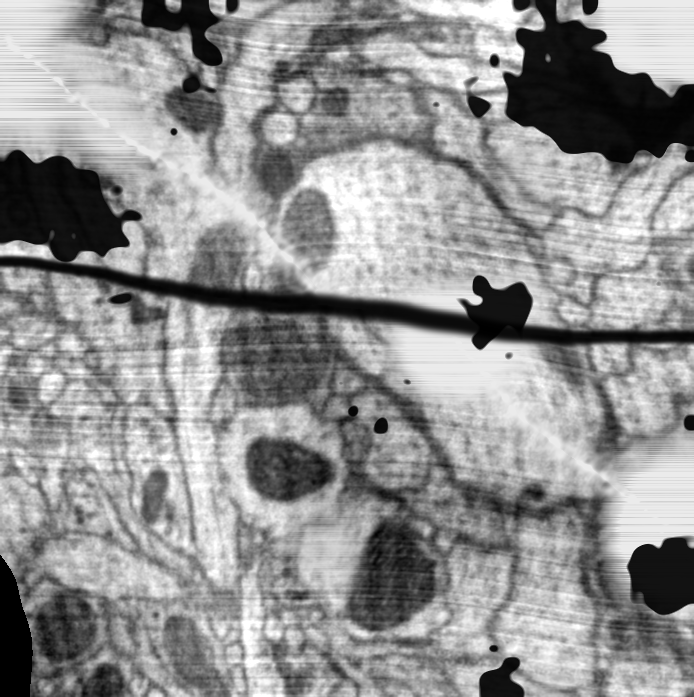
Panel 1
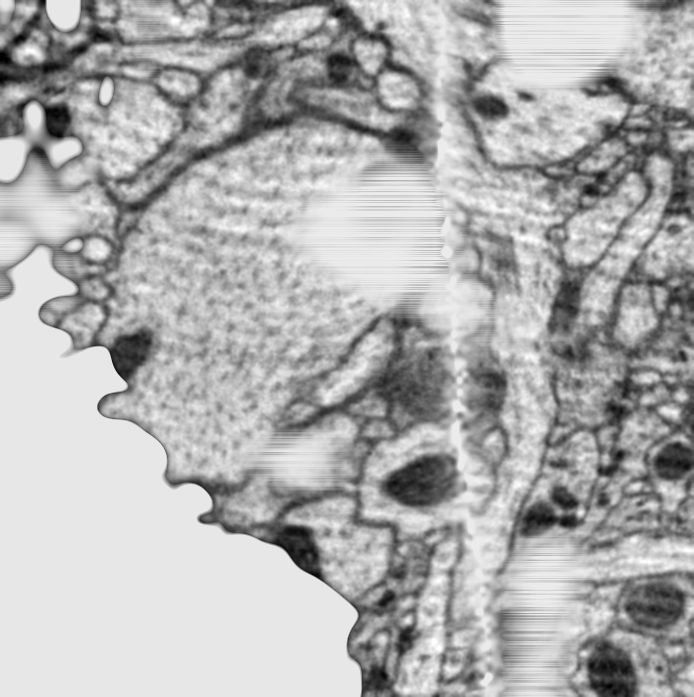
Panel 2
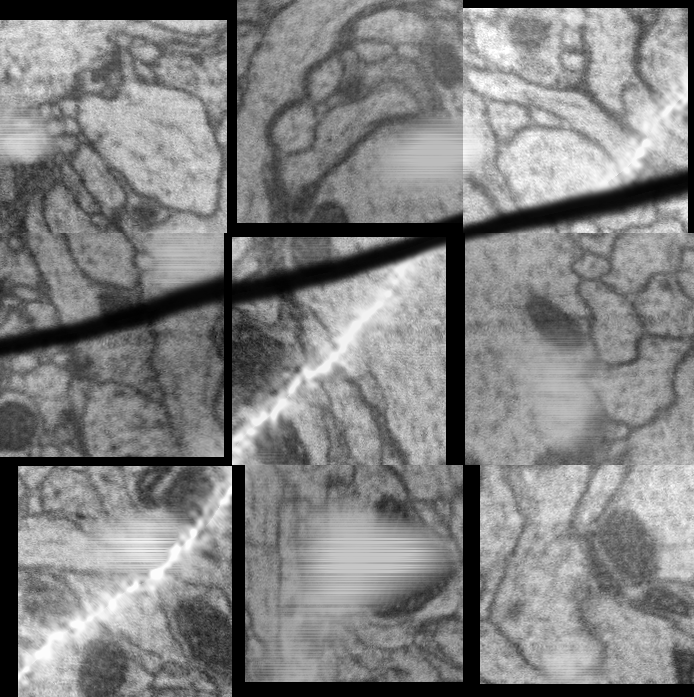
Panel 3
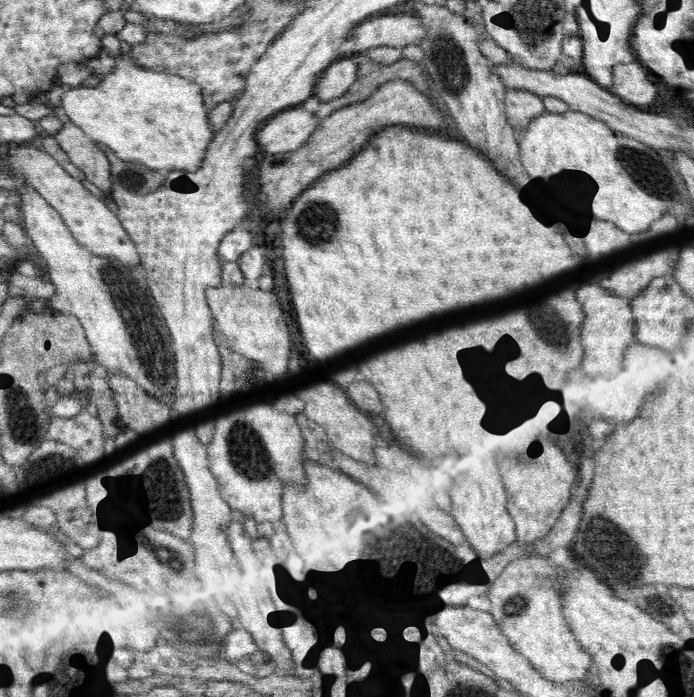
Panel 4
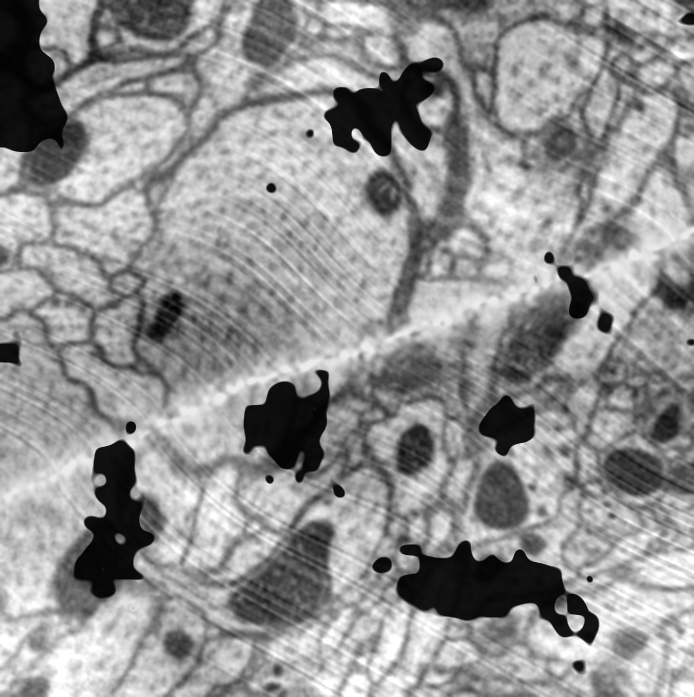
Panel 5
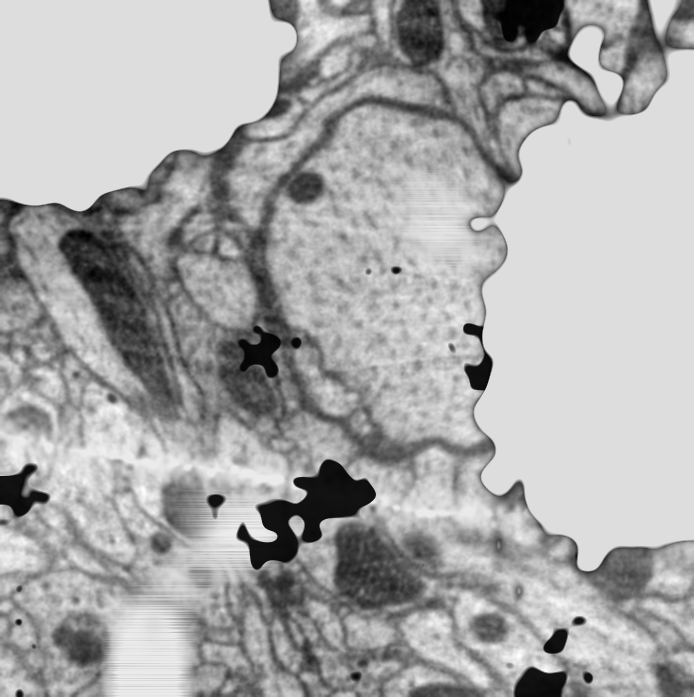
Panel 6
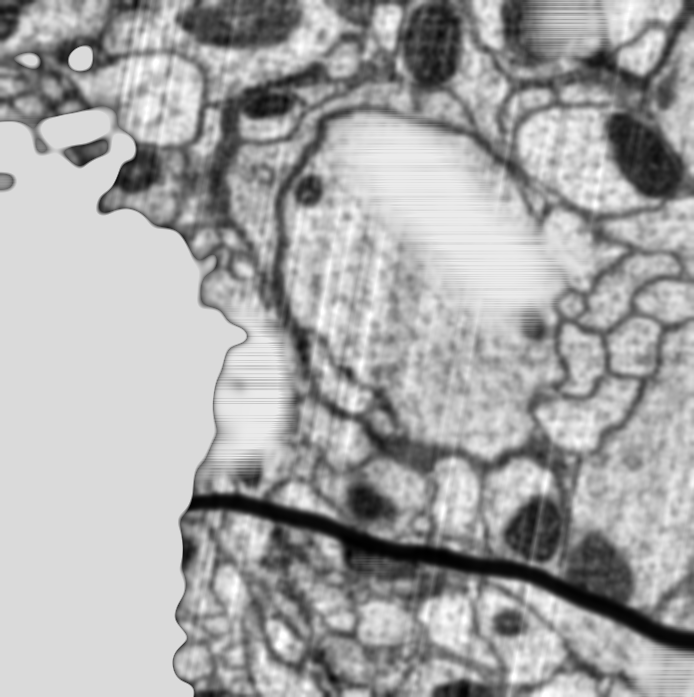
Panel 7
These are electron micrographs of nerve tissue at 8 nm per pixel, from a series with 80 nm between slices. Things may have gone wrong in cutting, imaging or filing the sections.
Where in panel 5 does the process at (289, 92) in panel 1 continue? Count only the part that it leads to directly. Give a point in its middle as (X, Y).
(381, 49)

